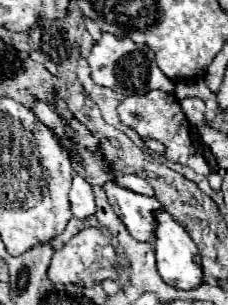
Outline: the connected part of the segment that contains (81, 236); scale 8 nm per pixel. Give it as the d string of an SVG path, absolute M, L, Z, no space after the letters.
M82 228L62 248L54 252L48 268L48 278L54 284L76 284L84 288L96 286L102 280L116 280L118 278L116 250L98 228Z

